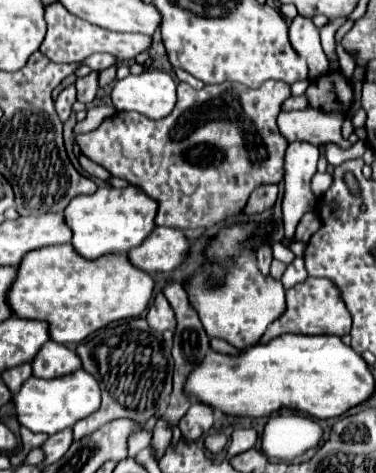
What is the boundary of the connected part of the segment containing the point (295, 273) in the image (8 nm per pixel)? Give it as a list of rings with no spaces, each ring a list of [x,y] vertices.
[[[295,257],[294,261],[287,266],[281,278],[281,282],[285,289],[289,289],[297,283],[305,281],[307,277],[308,273],[304,265],[303,257]]]

